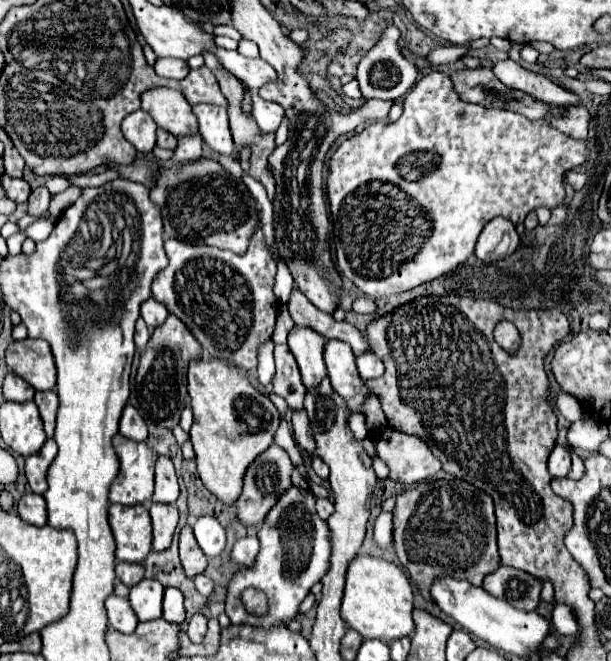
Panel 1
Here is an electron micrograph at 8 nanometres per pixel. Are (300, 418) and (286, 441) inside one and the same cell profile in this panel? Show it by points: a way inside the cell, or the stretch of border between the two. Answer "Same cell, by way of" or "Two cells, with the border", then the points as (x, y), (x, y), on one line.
Two cells, with the border (292, 432), (295, 442), (298, 443), (298, 445), (301, 447), (301, 450), (306, 457)

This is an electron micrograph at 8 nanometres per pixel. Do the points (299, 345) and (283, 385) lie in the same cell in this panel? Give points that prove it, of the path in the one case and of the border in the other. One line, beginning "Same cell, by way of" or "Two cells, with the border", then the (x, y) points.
Two cells, with the border (287, 344), (298, 364), (302, 383), (307, 392)

